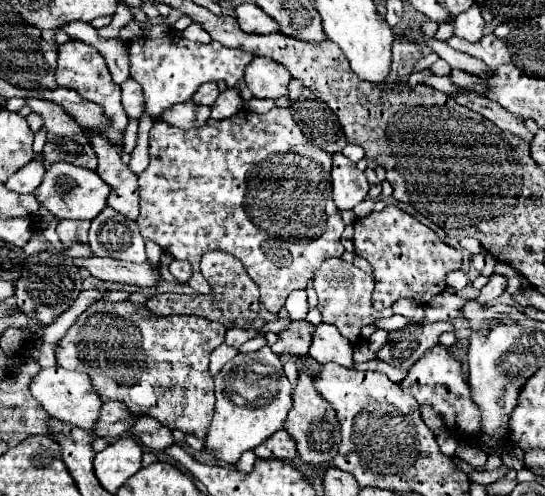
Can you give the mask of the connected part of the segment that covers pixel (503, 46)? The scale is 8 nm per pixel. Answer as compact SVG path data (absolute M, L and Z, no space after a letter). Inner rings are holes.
M492 32L484 34L476 44L466 42L462 38L452 36L450 40L446 40L454 50L460 50L464 54L470 54L474 58L484 60L488 66L500 66L500 64L508 64L510 62L510 52L508 52L508 40L506 38L498 38Z

